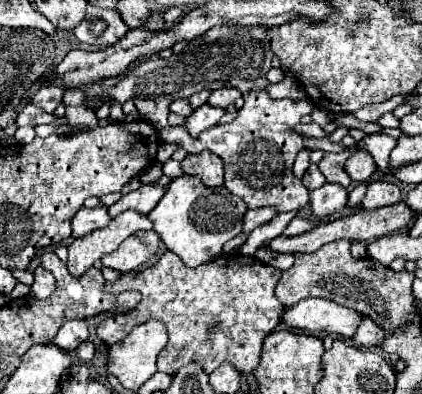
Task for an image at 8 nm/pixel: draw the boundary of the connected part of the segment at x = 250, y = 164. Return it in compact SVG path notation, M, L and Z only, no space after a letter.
M249 94L245 98L245 104L237 110L237 116L233 122L223 124L223 126L213 126L211 130L205 130L199 134L199 138L191 138L183 126L165 126L159 130L161 142L179 142L189 154L201 152L201 150L211 150L225 162L225 188L239 196L247 208L263 208L271 206L277 210L277 214L283 212L293 212L293 210L303 210L309 204L309 190L305 184L293 174L293 162L297 152L303 148L303 136L295 132L295 126L301 122L305 114L313 112L313 104L309 100L305 102L291 102L291 100L271 100L267 94Z

